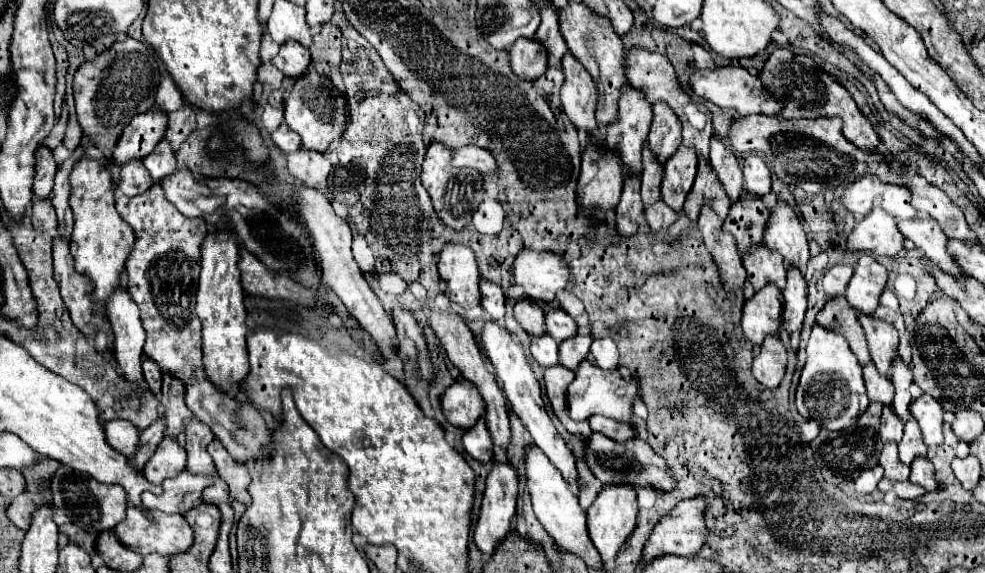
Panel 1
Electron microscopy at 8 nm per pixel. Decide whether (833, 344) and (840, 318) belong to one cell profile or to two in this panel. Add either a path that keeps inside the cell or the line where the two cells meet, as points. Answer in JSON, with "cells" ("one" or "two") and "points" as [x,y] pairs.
{"cells":"two","points":[[816,324],[823,326],[827,331],[842,335],[844,340],[847,340],[853,355],[857,359]]}

